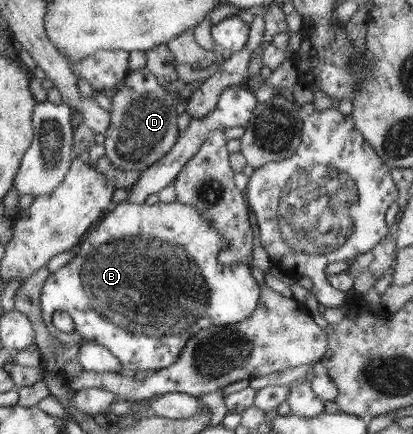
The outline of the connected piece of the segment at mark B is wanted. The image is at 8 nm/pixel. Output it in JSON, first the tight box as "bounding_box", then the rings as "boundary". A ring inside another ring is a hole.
{"bounding_box":[39,201,261,375],"boundary":[[[129,201],[114,203],[112,208],[104,215],[104,219],[97,224],[97,227],[93,231],[89,231],[84,237],[83,243],[79,247],[79,253],[67,265],[61,267],[55,273],[51,273],[41,289],[39,305],[45,327],[58,344],[63,343],[56,348],[55,369],[63,375],[65,363],[77,360],[81,342],[89,340],[106,347],[111,353],[114,353],[114,356],[119,360],[119,364],[125,370],[133,370],[134,372],[151,370],[155,372],[175,363],[187,340],[197,335],[204,327],[231,325],[248,319],[253,311],[257,309],[261,288],[252,277],[251,269],[237,263],[227,266],[218,261],[218,254],[225,248],[225,241],[221,239],[219,232],[215,231],[213,227],[209,227],[209,225],[210,221],[203,214],[200,214],[200,211],[197,211],[193,206],[177,201],[172,203],[157,202],[153,205],[131,203]],[[56,311],[65,311],[73,318],[75,324],[73,332],[63,332],[53,326],[52,317]]]}

